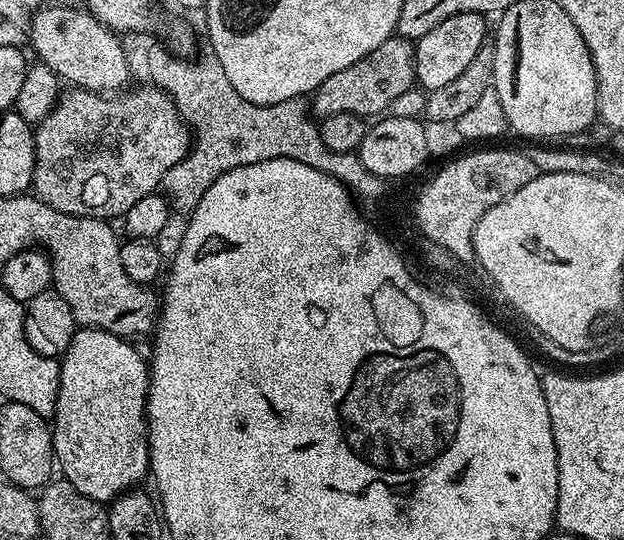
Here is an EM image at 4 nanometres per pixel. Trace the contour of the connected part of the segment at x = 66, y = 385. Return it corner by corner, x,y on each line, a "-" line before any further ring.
79,327
76,328
69,347
63,352
62,358
59,361
59,390
57,391
57,407
55,408
51,431
57,469
66,481
73,487
77,487
77,491
81,491
81,495
89,495
89,499
100,503
110,503
128,490
134,490
139,485
138,481
142,477
146,478
148,476
151,463
149,459
149,447
147,446
147,387
151,374
144,354
142,357
131,345
134,344
128,338
118,337
104,329

